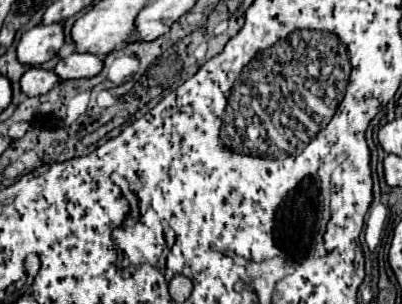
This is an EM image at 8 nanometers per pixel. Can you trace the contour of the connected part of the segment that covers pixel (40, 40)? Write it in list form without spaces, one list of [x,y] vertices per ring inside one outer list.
[[[63,22],[37,24],[35,28],[27,30],[21,36],[21,42],[17,46],[17,58],[23,64],[39,66],[43,62],[49,62],[53,56],[57,56],[63,44],[65,44]]]

